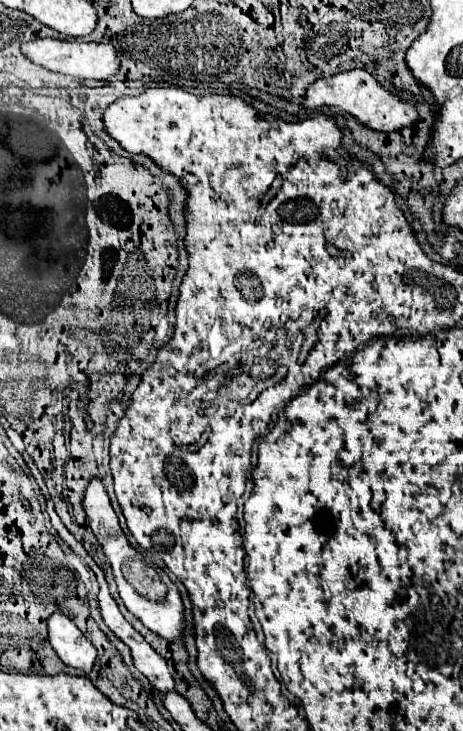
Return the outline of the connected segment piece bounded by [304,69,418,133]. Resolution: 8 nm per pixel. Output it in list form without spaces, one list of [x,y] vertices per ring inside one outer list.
[[[352,69],[344,71],[326,79],[318,79],[308,87],[308,95],[304,99],[304,105],[308,109],[314,107],[340,107],[346,113],[352,113],[362,125],[368,125],[372,129],[378,129],[382,133],[390,133],[394,129],[406,127],[416,123],[418,113],[416,107],[408,101],[404,101],[400,95],[394,95],[388,87],[382,87],[374,75],[362,69]]]

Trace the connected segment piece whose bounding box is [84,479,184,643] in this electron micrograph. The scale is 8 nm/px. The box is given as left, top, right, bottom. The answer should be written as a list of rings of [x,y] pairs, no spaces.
[[[92,479],[88,483],[86,495],[84,495],[84,509],[88,513],[90,527],[112,565],[120,597],[122,597],[124,605],[128,607],[128,611],[132,615],[136,615],[150,631],[158,633],[162,639],[166,639],[170,643],[182,639],[184,637],[184,603],[178,593],[178,587],[170,581],[168,573],[162,567],[158,567],[154,563],[146,563],[146,559],[128,543],[124,531],[120,529],[118,517],[112,509],[110,497],[100,479]]]

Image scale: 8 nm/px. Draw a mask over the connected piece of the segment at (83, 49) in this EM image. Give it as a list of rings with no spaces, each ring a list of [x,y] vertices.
[[[34,39],[22,45],[22,53],[42,65],[48,71],[56,71],[62,75],[70,75],[76,79],[108,79],[110,75],[118,73],[120,59],[118,49],[108,43],[84,43],[84,41],[62,41],[62,39]]]

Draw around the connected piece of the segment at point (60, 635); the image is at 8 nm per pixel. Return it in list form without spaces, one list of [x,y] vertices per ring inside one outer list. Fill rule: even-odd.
[[[56,611],[48,617],[48,639],[56,655],[74,669],[90,671],[96,661],[94,645],[82,635],[70,617]]]

